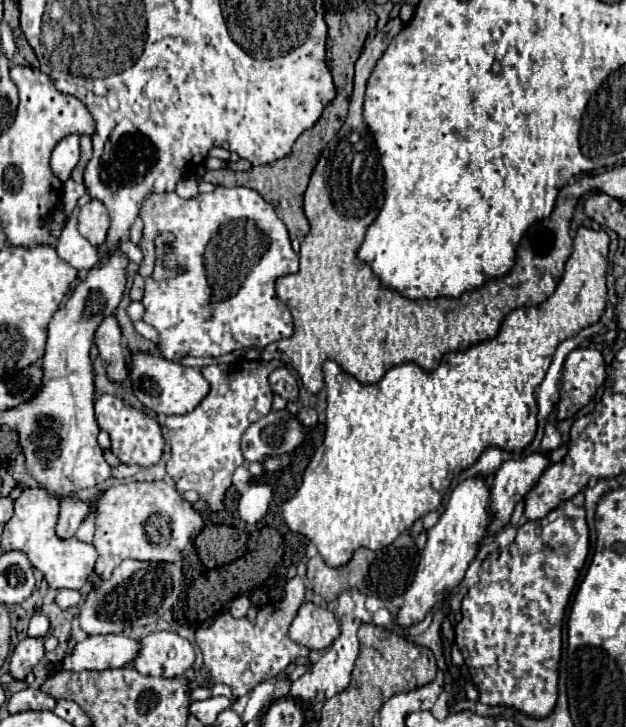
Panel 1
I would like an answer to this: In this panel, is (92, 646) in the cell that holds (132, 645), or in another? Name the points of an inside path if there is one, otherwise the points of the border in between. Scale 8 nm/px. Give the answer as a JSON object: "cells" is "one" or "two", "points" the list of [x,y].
{"cells":"one","points":[[112,650]]}

